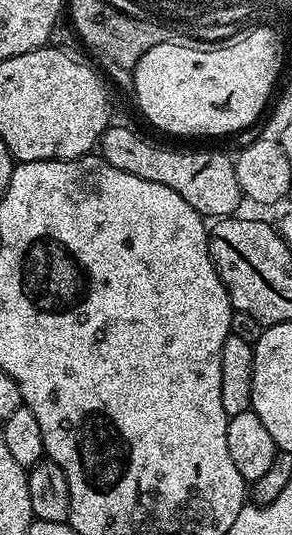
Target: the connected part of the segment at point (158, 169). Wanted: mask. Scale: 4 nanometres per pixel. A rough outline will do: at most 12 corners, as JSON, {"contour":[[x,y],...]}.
{"contour":[[130,128],[102,133],[100,156],[160,182],[204,218],[244,204],[234,160],[169,148]]}

